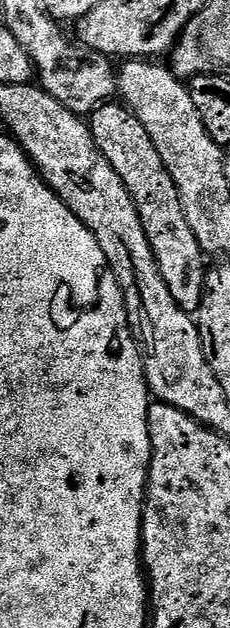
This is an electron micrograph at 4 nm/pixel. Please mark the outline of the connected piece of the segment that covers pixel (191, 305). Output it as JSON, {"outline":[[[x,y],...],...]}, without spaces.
{"outline":[[[109,102],[96,109],[90,116],[92,136],[102,154],[118,170],[118,178],[130,190],[134,206],[140,215],[146,238],[156,255],[162,278],[174,294],[174,302],[183,312],[196,314],[201,311],[208,282],[209,269],[204,268],[206,253],[200,247],[190,222],[186,220],[186,210],[182,210],[182,198],[174,178],[166,170],[146,126],[132,113],[132,109],[120,102]]]}

